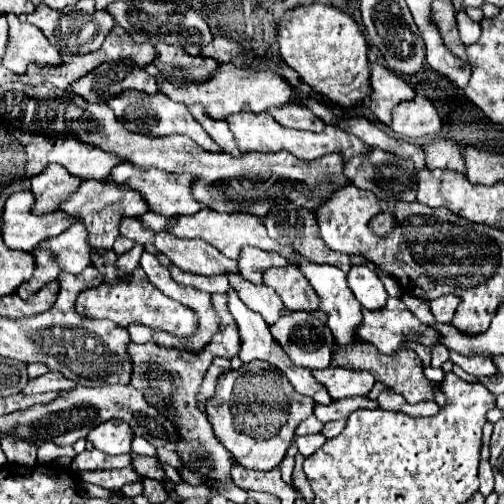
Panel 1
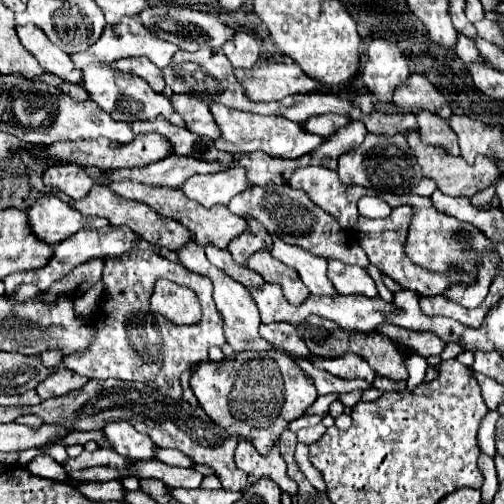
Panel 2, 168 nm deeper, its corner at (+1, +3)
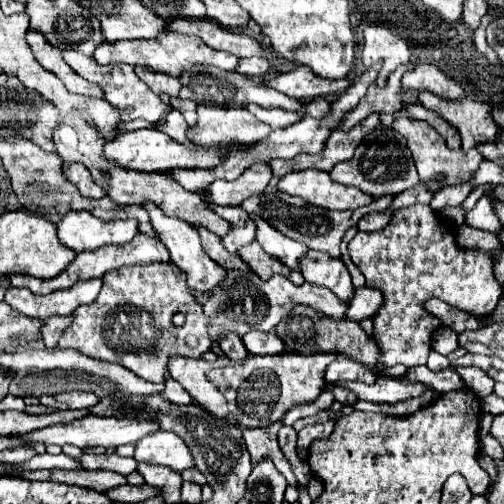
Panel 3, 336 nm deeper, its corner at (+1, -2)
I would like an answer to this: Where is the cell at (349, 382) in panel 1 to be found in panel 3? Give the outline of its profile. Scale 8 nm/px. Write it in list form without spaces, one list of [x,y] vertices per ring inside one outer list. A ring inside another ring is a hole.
[[[339,355],[325,371],[325,381],[329,385],[339,383],[339,381],[363,381],[363,383],[373,385],[375,379],[377,379],[377,375],[373,369],[369,369],[367,365],[353,361],[345,355]]]

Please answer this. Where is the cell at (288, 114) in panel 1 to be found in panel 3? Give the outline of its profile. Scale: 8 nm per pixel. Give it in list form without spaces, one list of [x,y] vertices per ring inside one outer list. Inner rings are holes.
[[[399,67],[397,71],[393,71],[391,77],[387,77],[385,87],[379,87],[377,83],[373,83],[367,91],[367,95],[359,101],[359,105],[347,113],[347,119],[341,123],[339,129],[349,131],[353,129],[357,123],[361,123],[367,115],[379,111],[379,113],[391,113],[397,115],[403,109],[403,85],[401,85],[401,77],[407,71],[407,67]]]

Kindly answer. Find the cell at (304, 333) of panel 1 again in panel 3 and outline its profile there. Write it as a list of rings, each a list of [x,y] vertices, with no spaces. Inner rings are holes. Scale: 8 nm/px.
[[[249,331],[241,339],[251,355],[277,355],[285,351],[283,341],[273,331]]]

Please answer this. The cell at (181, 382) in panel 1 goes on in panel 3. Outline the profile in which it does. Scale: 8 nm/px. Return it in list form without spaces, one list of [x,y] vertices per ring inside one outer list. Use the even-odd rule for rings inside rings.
[[[159,263],[159,265],[145,265],[145,267],[121,267],[117,271],[109,271],[103,277],[103,287],[99,297],[91,305],[83,305],[73,311],[73,323],[63,331],[59,339],[59,347],[73,347],[83,351],[89,357],[103,359],[103,361],[115,361],[135,375],[159,383],[167,373],[167,361],[171,355],[185,355],[199,359],[205,351],[211,349],[211,339],[207,335],[207,319],[203,315],[203,309],[199,303],[195,303],[195,297],[191,295],[187,287],[187,275],[179,271],[173,263]],[[183,313],[185,323],[181,327],[173,325],[173,315]]]

